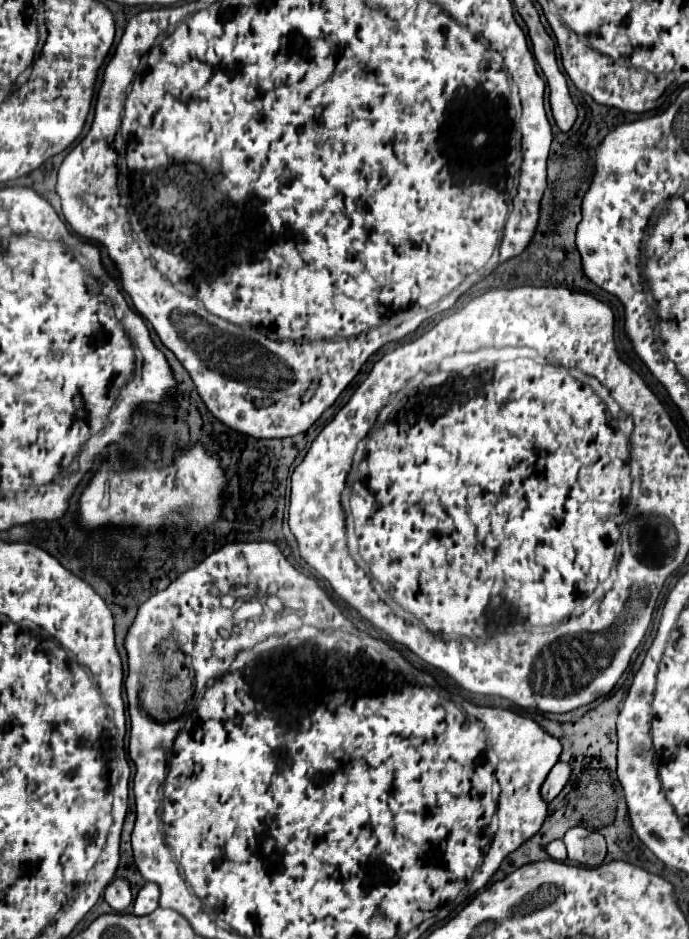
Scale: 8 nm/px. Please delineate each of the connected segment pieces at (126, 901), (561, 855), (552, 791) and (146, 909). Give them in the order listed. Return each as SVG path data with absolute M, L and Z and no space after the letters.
M115 878L107 888L105 888L105 902L115 910L115 912L125 912L131 906L133 894L131 894L131 884L125 878Z
M553 840L549 846L547 846L547 852L553 860L559 860L559 862L565 862L567 860L567 848L563 844L563 840Z
M557 762L557 764L551 768L549 776L545 778L545 782L543 782L543 786L541 786L541 796L543 796L545 802L551 802L553 798L557 798L557 794L563 790L563 786L565 786L567 780L569 780L569 772L571 772L569 764L563 764L563 762Z
M147 882L147 884L139 890L139 894L137 894L137 898L135 898L133 914L137 914L137 916L151 914L151 912L159 906L159 896L161 896L159 886L153 884L153 882Z

